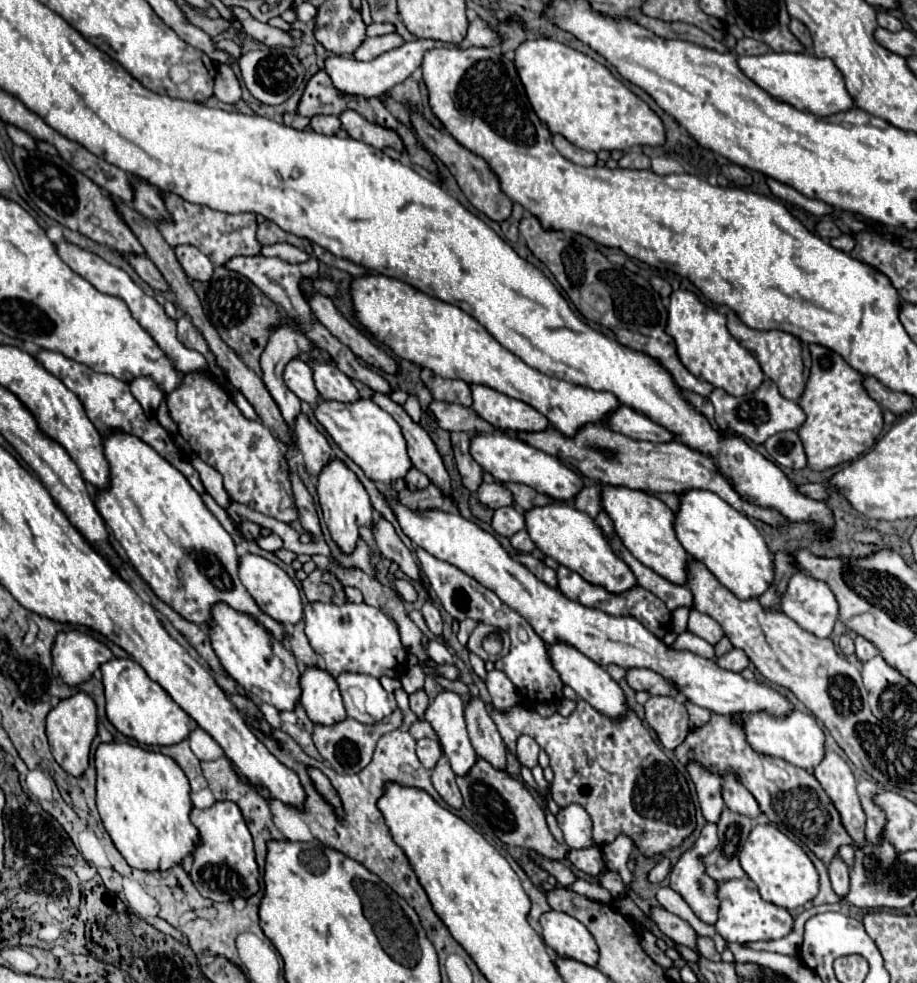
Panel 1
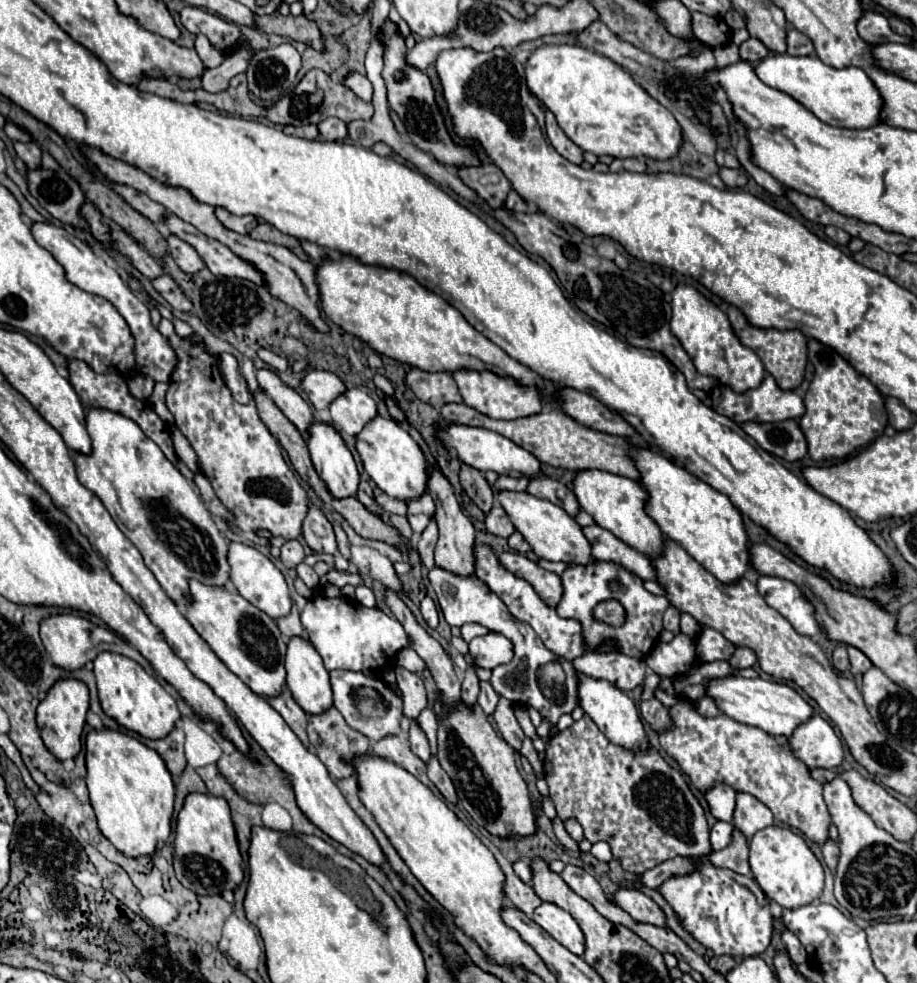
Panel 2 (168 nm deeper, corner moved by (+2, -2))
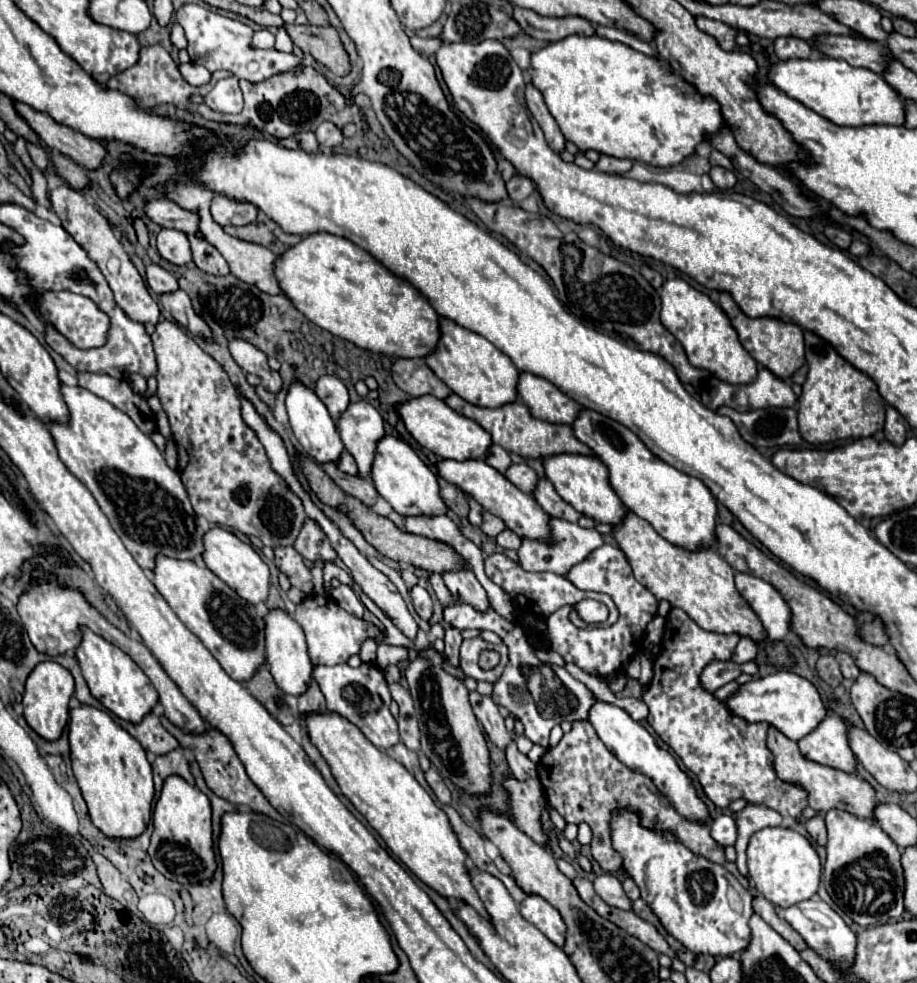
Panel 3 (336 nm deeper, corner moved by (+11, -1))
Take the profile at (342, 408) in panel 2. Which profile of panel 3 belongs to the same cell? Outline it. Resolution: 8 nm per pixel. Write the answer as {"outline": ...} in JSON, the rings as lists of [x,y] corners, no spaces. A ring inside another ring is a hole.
{"outline":[[[366,401],[350,403],[348,409],[336,419],[336,429],[346,451],[356,459],[358,473],[370,473],[372,457],[378,439],[384,435],[380,413]]]}

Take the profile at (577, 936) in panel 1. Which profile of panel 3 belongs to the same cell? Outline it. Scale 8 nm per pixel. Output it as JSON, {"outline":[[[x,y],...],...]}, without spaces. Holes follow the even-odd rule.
{"outline":[[[528,895],[528,899],[520,903],[520,913],[526,921],[538,927],[554,945],[564,947],[566,925],[560,913],[548,901],[544,901],[540,895]]]}

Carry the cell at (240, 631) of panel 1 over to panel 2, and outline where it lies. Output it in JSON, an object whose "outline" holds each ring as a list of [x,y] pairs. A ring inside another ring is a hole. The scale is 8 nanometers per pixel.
{"outline":[[[189,580],[189,604],[187,620],[197,634],[211,646],[211,650],[223,660],[223,664],[237,674],[255,694],[279,696],[285,686],[283,656],[287,642],[283,640],[275,620],[247,602],[233,588],[207,586],[199,580]]]}

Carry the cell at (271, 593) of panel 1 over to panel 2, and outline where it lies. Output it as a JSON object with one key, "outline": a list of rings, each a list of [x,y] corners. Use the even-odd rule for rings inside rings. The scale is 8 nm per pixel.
{"outline":[[[229,542],[227,562],[231,566],[229,578],[231,578],[233,586],[237,588],[237,592],[245,600],[249,600],[251,604],[255,604],[259,610],[263,610],[265,614],[269,614],[275,620],[289,614],[289,610],[291,610],[291,596],[289,596],[287,582],[285,582],[283,574],[275,568],[275,564],[265,554],[261,554],[253,546],[247,546],[247,544],[241,544],[241,542]]]}

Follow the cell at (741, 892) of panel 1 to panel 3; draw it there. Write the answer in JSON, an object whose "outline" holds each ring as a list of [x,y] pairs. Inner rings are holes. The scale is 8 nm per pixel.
{"outline":[[[616,811],[612,821],[612,843],[614,849],[624,857],[624,871],[640,887],[642,899],[652,907],[652,911],[662,921],[664,929],[678,939],[692,953],[730,957],[742,953],[750,945],[750,917],[752,917],[752,899],[746,889],[718,863],[712,863],[700,855],[694,855],[670,833],[658,833],[640,827],[640,819],[632,811]]]}

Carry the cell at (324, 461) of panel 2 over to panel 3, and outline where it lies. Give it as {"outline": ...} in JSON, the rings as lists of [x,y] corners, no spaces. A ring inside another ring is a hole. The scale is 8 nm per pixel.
{"outline":[[[292,383],[292,387],[288,389],[288,397],[286,397],[286,409],[288,409],[292,431],[300,443],[300,447],[304,449],[304,453],[308,457],[312,457],[318,465],[338,463],[338,455],[342,455],[344,445],[338,437],[338,431],[334,427],[330,413],[326,411],[324,403],[314,395],[314,391],[306,389],[302,383]]]}

